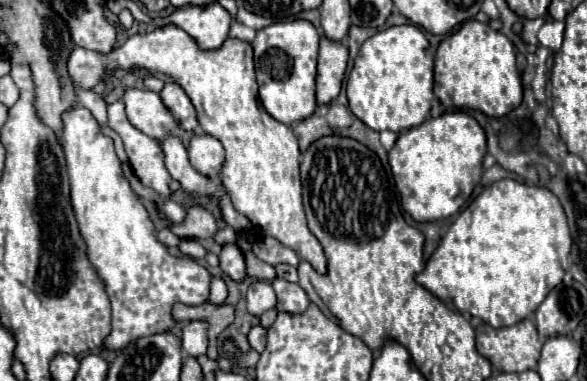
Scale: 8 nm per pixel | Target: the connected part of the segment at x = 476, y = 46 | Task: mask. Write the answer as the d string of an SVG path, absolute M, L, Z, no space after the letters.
M476 19L462 23L460 29L444 37L438 45L434 63L434 93L448 109L478 109L488 117L502 117L504 113L510 113L522 101L522 83L516 67L514 45L504 33L490 29L488 23L480 23Z

